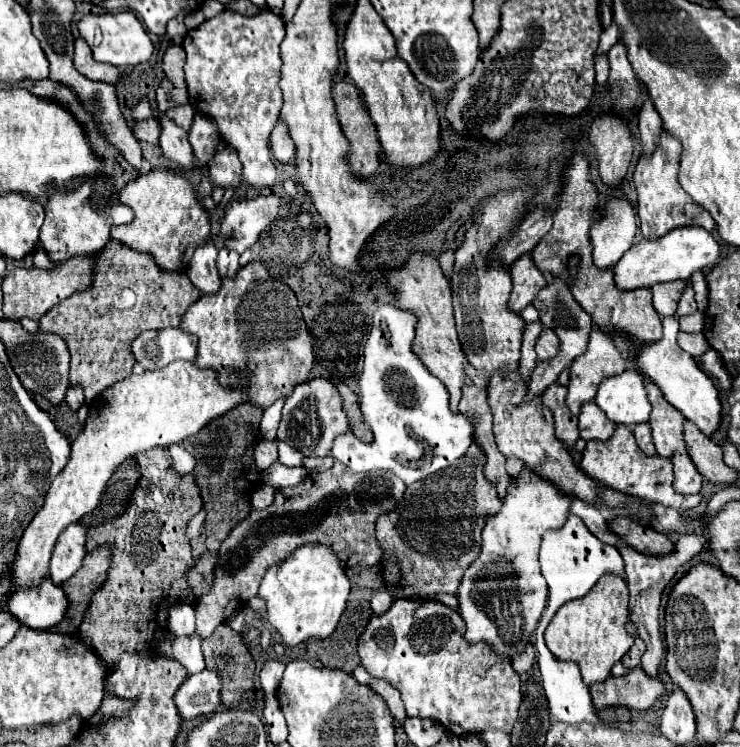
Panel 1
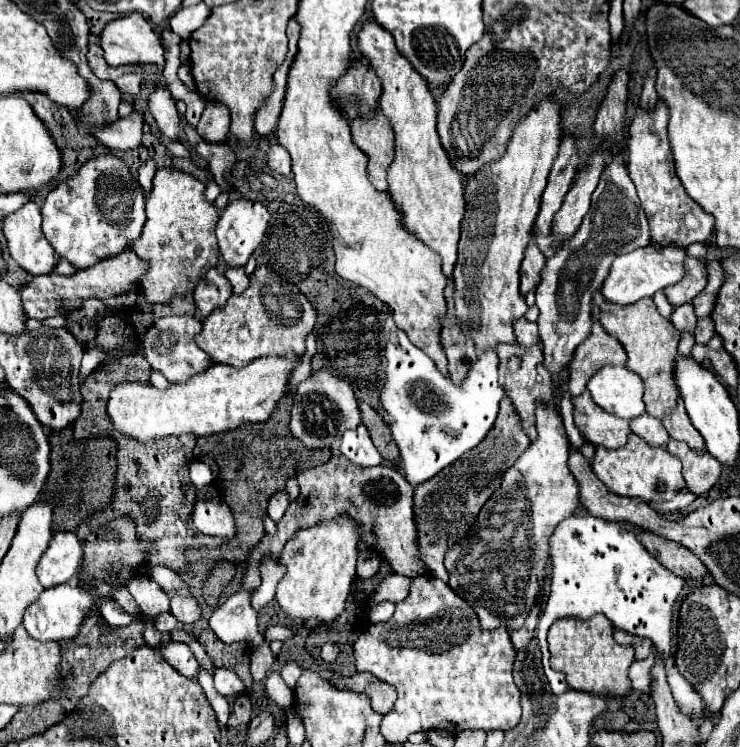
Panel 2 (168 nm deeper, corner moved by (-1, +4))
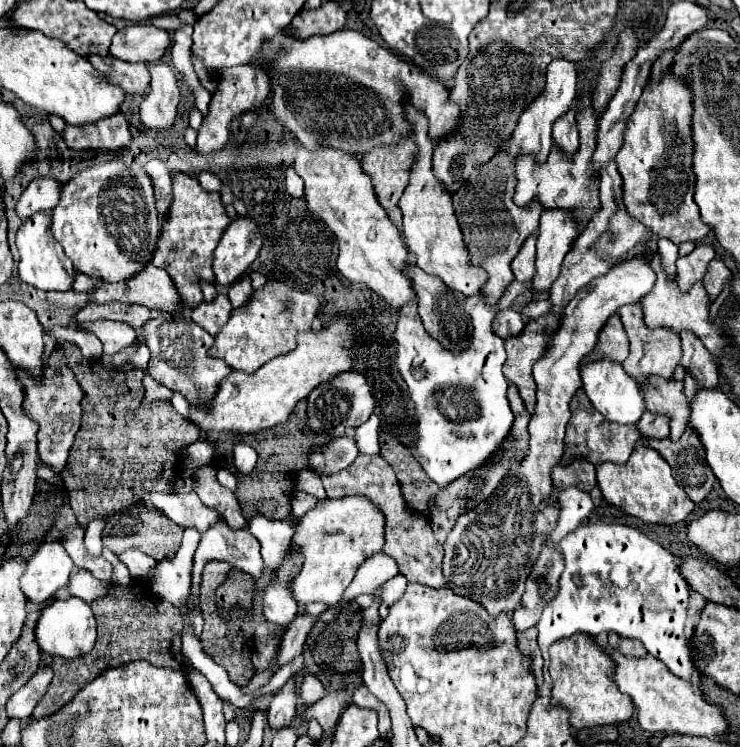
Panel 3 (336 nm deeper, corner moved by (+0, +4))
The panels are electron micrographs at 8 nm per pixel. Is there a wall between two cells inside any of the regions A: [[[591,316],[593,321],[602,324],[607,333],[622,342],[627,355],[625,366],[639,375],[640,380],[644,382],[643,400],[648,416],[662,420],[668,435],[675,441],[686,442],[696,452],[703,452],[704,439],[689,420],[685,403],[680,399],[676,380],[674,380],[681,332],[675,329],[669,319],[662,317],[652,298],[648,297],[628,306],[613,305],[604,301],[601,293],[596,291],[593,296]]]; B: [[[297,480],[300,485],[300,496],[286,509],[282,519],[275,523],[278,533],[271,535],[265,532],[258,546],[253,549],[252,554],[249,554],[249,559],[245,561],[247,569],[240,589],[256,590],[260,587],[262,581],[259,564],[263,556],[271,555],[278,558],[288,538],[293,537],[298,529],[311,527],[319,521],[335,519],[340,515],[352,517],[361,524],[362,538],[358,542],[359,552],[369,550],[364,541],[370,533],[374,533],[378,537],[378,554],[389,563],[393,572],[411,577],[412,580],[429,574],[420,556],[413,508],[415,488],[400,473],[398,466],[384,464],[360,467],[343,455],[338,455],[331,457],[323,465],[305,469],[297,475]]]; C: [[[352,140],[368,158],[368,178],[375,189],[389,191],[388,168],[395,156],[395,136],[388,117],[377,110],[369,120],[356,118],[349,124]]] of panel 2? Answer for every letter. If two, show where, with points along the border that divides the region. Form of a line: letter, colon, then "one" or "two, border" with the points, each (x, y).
A: two, border (679, 398), (675, 406), (662, 420)
B: one
C: one

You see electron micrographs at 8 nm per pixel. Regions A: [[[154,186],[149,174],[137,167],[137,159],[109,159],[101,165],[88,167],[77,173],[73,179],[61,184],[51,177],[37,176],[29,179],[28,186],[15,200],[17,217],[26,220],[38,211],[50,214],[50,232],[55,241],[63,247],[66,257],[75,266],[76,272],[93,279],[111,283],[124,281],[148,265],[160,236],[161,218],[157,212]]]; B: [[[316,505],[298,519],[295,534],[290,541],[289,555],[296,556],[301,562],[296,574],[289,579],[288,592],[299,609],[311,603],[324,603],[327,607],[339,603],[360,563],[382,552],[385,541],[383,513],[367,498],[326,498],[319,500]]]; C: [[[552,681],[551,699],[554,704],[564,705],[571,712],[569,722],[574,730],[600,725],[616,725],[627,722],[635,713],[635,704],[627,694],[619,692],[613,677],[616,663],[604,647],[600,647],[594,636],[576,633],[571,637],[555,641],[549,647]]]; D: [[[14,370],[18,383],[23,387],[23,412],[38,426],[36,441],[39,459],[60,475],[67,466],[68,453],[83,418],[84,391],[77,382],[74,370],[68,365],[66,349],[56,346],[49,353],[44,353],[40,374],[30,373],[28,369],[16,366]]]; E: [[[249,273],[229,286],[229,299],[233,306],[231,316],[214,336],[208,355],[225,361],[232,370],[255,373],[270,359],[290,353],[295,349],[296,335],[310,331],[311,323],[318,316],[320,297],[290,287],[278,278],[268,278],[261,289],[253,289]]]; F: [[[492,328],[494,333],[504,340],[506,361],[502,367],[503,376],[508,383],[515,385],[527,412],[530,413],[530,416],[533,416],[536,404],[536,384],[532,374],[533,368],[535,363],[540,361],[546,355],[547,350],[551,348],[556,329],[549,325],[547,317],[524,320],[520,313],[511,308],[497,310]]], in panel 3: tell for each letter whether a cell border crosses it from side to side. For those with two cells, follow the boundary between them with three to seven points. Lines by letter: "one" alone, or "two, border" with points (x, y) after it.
A: two, border (62, 184), (58, 200), (50, 212)
B: one
C: one
D: one
E: two, border (253, 290), (243, 304), (233, 309)
F: two, border (526, 320), (521, 332), (504, 340)

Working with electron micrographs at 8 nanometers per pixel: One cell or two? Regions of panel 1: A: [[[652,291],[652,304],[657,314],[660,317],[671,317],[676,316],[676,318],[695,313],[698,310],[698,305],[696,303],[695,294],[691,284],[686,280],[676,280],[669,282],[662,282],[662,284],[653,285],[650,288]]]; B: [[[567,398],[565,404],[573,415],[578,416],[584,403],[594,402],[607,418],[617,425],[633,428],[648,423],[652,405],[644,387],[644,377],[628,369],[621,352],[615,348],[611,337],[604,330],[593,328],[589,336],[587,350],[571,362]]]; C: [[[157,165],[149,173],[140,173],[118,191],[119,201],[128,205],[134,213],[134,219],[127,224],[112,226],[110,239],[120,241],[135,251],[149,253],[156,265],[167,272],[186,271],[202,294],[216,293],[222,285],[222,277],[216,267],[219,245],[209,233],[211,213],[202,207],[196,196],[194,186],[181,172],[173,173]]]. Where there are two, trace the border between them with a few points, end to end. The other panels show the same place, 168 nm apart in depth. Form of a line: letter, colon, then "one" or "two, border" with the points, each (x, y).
A: two, border (687, 281), (683, 285), (681, 295), (676, 303), (676, 315)
B: two, border (627, 368), (618, 374), (607, 376), (598, 385), (594, 401)
C: two, border (213, 237), (209, 237), (192, 252), (186, 270)

